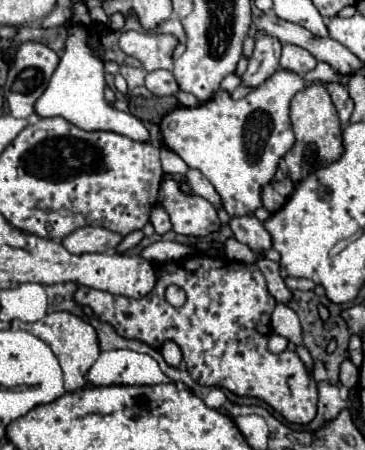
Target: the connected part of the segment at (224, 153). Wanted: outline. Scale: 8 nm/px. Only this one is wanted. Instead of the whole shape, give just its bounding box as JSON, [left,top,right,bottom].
[159,68,305,216]

